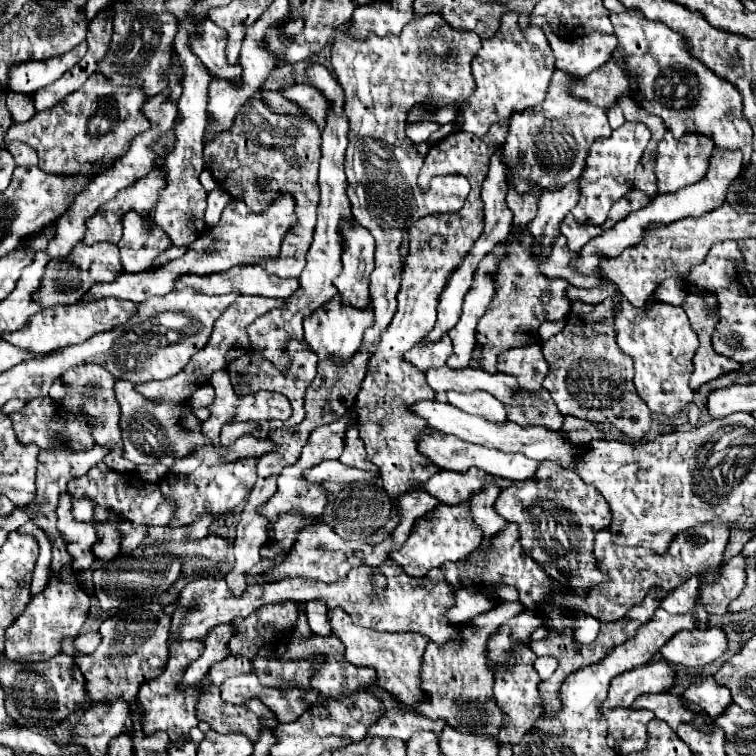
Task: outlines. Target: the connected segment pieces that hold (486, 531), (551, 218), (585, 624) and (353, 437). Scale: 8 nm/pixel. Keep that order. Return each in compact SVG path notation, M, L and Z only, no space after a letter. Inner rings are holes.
M491 487L491 491L483 491L483 495L475 495L475 499L471 499L471 513L473 513L473 519L475 523L481 527L483 531L483 543L481 547L487 549L489 547L489 541L499 533L503 531L503 527L507 525L507 521L495 511L495 501L499 497L499 489L497 487Z
M577 181L569 183L567 187L563 187L563 191L549 191L547 195L539 197L537 215L535 215L533 221L527 223L525 231L543 247L541 255L545 259L549 257L553 243L561 235L559 223L575 207L577 201L579 201L579 185L577 185Z
M577 611L577 619L575 619L575 625L573 625L575 639L589 645L589 643L595 641L597 633L599 633L599 621L585 611Z
M351 427L351 431L347 431L347 443L345 443L345 451L339 457L339 461L343 465L351 465L357 469L365 469L365 471L377 471L377 467L367 459L365 453L365 445L359 439L359 429Z

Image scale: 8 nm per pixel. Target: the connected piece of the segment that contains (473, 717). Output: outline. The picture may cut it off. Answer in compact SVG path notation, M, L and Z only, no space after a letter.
M505 603L497 605L495 609L477 615L473 625L461 627L459 639L451 643L451 647L435 647L435 643L427 643L425 649L425 663L421 663L421 691L425 693L425 701L415 705L403 705L405 711L423 715L427 719L443 719L451 723L457 731L491 731L491 737L497 737L499 729L505 725L505 713L497 707L493 695L493 681L495 677L487 671L483 647L487 647L487 635L495 631L507 619L525 611L523 603Z

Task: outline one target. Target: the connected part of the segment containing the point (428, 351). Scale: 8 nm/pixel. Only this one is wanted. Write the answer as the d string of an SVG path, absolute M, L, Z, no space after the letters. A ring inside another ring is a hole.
M443 335L439 343L427 343L427 347L419 347L419 343L405 355L405 361L417 367L419 371L429 371L443 367L447 361L447 355L451 355L451 339L449 335Z

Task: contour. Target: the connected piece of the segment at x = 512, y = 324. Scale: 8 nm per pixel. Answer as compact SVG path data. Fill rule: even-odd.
M511 229L511 239L507 239L505 257L499 259L495 273L495 297L491 299L483 319L477 325L477 343L481 345L481 359L477 363L479 369L487 373L497 371L497 355L513 349L513 347L527 347L531 343L539 343L539 325L543 321L559 321L563 319L571 305L563 295L565 287L569 285L563 279L549 279L539 269L539 259L535 253L521 245L523 229ZM523 315L523 323L521 323ZM537 333L537 335L525 335Z

